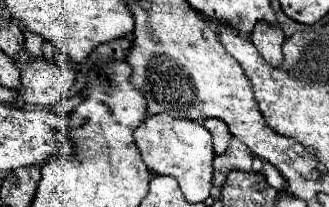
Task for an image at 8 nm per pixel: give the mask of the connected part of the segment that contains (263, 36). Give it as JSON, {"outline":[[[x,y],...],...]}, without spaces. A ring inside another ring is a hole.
{"outline":[[[259,22],[255,30],[251,32],[251,42],[259,50],[259,54],[275,68],[281,66],[283,62],[283,52],[281,46],[285,42],[285,34],[279,26],[269,26],[265,22]]]}

